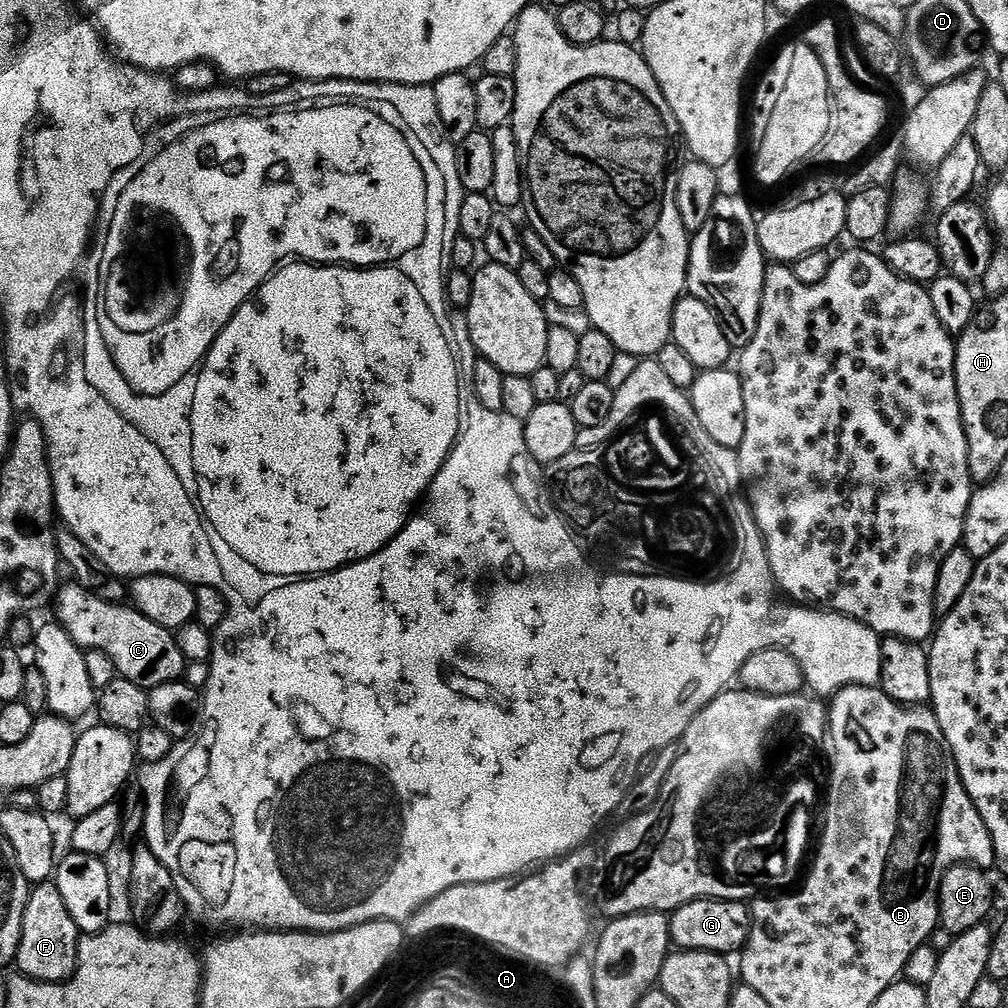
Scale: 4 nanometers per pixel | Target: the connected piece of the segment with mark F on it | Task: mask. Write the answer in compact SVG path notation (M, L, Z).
M55 883L35 885L28 894L20 945L14 961L15 967L20 967L20 976L48 984L62 984L71 980L76 973L76 959L80 957L81 935Z

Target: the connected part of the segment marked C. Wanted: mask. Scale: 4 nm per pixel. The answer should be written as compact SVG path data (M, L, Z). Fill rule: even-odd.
M71 582L63 583L54 600L56 608L55 619L59 623L74 622L70 624L67 632L74 638L77 645L82 649L92 649L95 644L102 644L102 649L106 648L106 655L113 660L117 675L124 680L130 681L132 678L146 678L146 680L135 680L134 684L140 688L154 689L159 684L171 684L179 681L184 672L186 659L183 650L180 648L179 639L167 627L162 631L156 632L159 625L155 624L152 628L136 628L136 614L127 611L124 614L118 612L118 605L112 604L107 600L98 599L92 595L85 585ZM84 616L88 618L86 624L94 626L94 630L84 630Z

